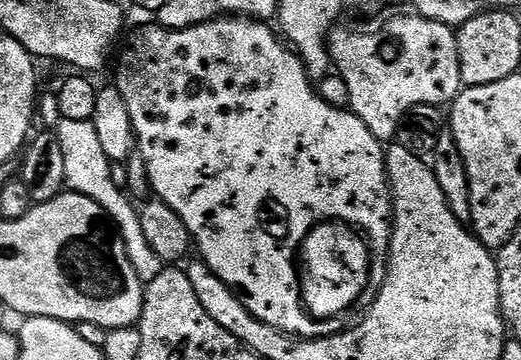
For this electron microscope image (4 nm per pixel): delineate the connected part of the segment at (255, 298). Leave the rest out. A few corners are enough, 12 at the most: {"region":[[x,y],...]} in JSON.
{"region":[[257,19],[138,27],[149,190],[264,325],[300,248],[389,256],[383,144]]}

